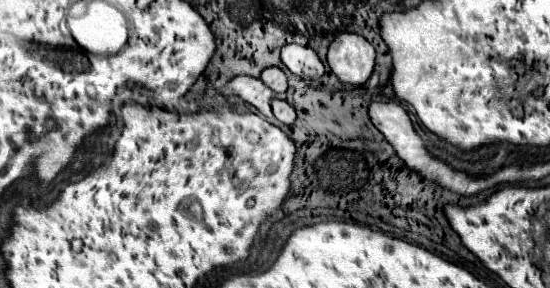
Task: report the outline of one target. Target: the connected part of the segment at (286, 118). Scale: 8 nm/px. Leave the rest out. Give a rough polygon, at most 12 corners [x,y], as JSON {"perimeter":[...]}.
{"perimeter":[[272,99],[274,117],[284,125],[296,121],[288,101]]}

